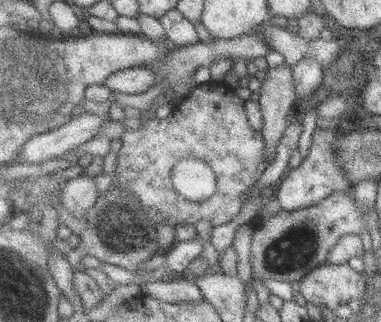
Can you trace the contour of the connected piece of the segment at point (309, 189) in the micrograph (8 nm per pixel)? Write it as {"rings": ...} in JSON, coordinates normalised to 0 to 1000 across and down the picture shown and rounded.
{"rings":[[[908,385],[885,398],[848,404],[848,398],[837,394],[832,401],[811,484],[801,488],[798,500],[724,578],[724,606],[740,652],[785,655],[795,646],[819,643],[861,618],[874,599],[913,596],[927,581],[927,562],[916,556],[903,509],[890,497],[890,469],[885,469],[882,450],[916,410],[932,410],[945,401],[911,391]]]}

